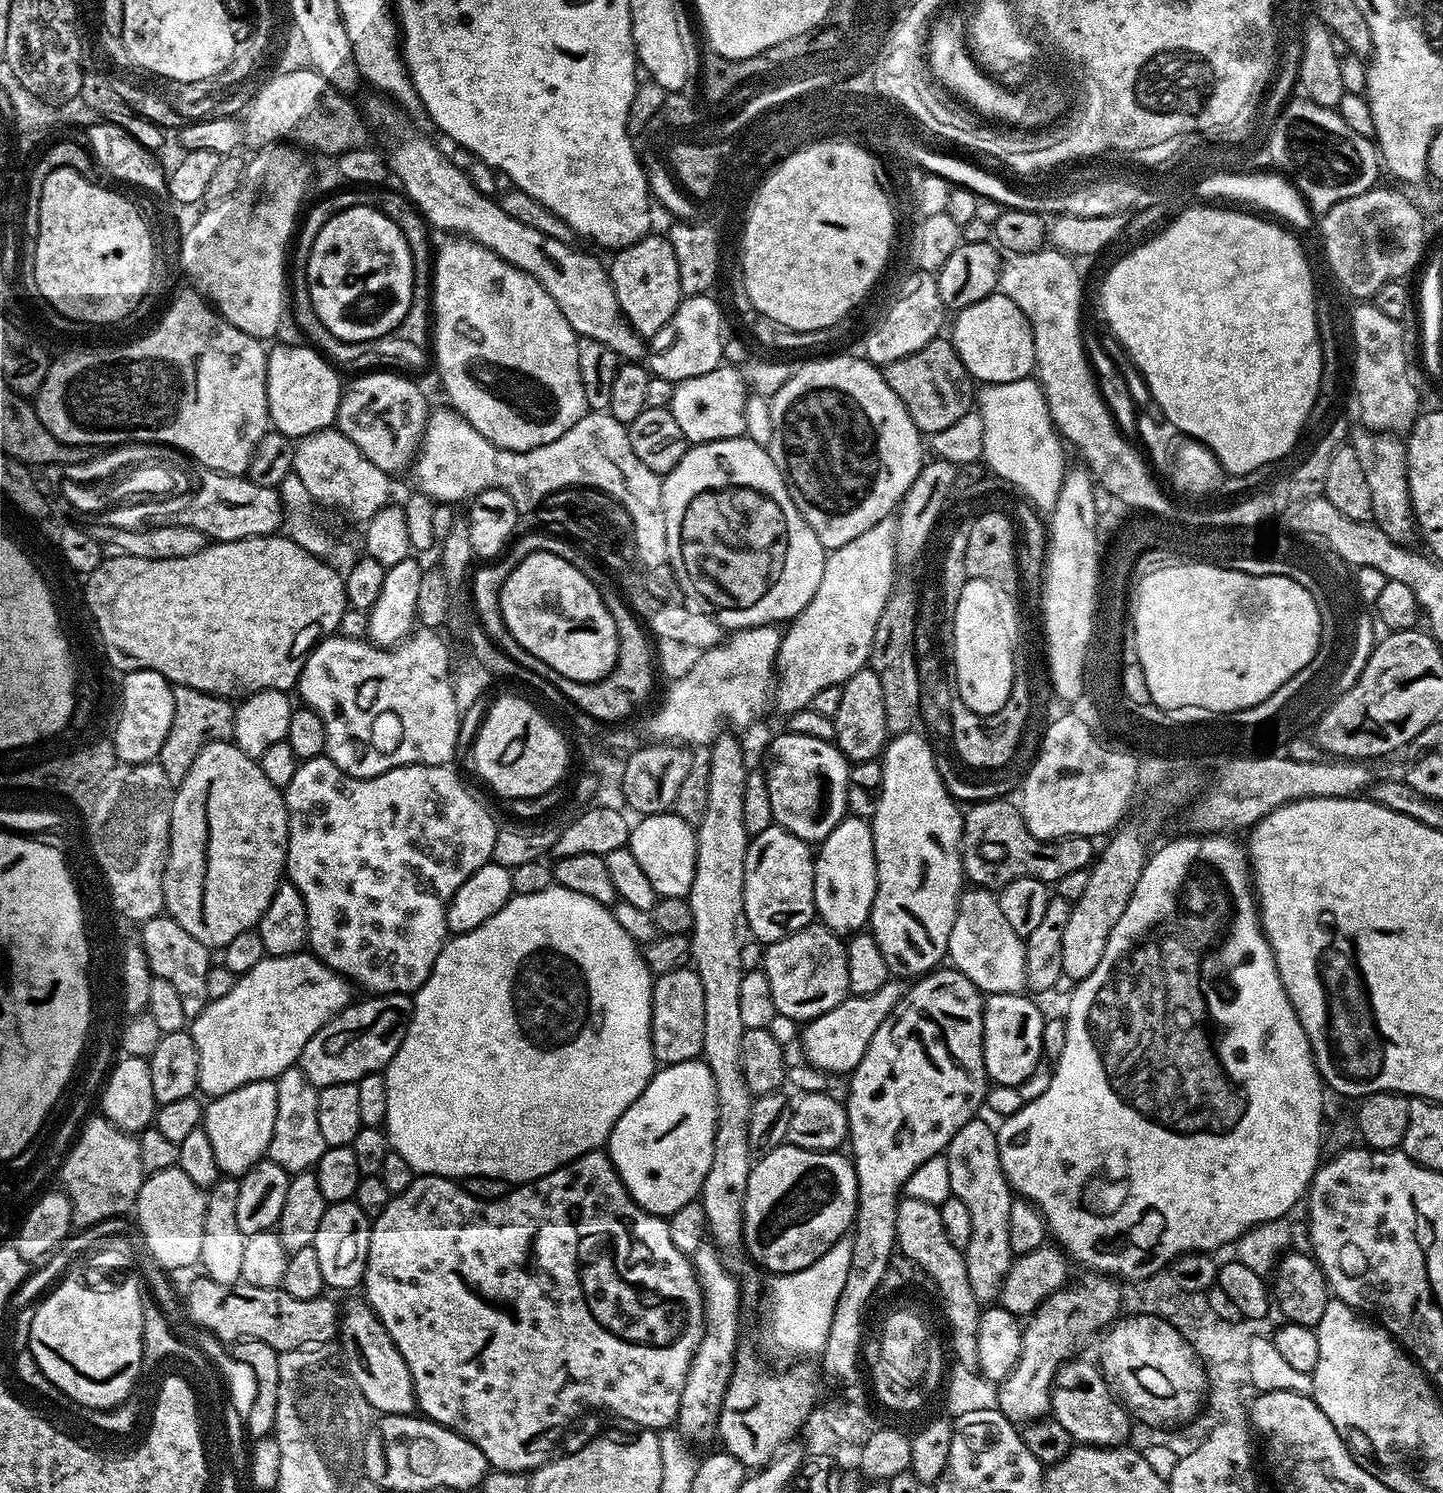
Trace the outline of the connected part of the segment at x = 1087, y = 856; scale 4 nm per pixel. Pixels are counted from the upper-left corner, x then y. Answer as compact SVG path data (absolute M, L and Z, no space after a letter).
M1008 798L981 800L973 803L969 808L972 809L969 812L967 809L963 813L964 833L960 839L960 857L964 863L964 875L973 885L989 890L999 890L1023 876L1038 878L1045 882L1055 882L1066 878L1066 874L1074 874L1074 870L1085 870L1093 863L1093 837L1067 836L1055 842L1034 838L1034 834L1030 834L1030 830L1026 826L1019 807L1013 801L1011 804Z

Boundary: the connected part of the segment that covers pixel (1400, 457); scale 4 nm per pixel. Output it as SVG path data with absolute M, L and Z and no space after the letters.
M1356 426L1350 432L1350 445L1362 464L1370 486L1373 506L1372 520L1394 542L1405 546L1417 535L1416 516L1412 513L1410 482L1408 481L1408 445L1399 435L1390 432L1374 432L1371 428Z

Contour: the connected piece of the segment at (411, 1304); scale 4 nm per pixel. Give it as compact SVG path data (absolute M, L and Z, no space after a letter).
M604 1150L588 1152L585 1156L579 1156L577 1160L572 1160L566 1166L562 1166L542 1178L532 1180L529 1184L513 1187L505 1196L497 1200L479 1200L477 1196L470 1195L455 1179L447 1176L417 1175L412 1185L406 1191L393 1195L392 1199L388 1201L386 1210L382 1210L382 1214L372 1220L370 1250L364 1271L362 1292L365 1292L363 1295L366 1297L366 1302L376 1311L376 1317L380 1319L382 1326L386 1326L386 1330L390 1334L394 1346L398 1346L402 1358L406 1358L406 1366L410 1370L416 1391L417 1409L435 1424L446 1426L462 1438L474 1442L474 1446L478 1446L478 1450L482 1450L482 1454L486 1454L489 1465L498 1472L523 1472L525 1474L535 1472L557 1451L557 1449L555 1450L556 1443L560 1439L560 1443L565 1439L566 1433L569 1431L567 1428L576 1419L579 1421L581 1417L588 1414L583 1414L583 1412L588 1412L591 1408L597 1408L600 1412L609 1412L610 1415L617 1416L620 1420L629 1420L630 1423L637 1424L635 1427L640 1430L671 1429L676 1422L678 1401L682 1398L682 1386L686 1386L686 1370L690 1370L690 1358L694 1358L694 1350L698 1350L698 1342L702 1342L702 1330L704 1329L702 1290L698 1286L698 1278L696 1271L692 1268L690 1257L682 1254L682 1250L678 1250L678 1246L674 1246L674 1242L670 1239L668 1221L665 1217L650 1214L636 1205L634 1198L628 1193L624 1183L620 1181L620 1175L616 1172L616 1167L612 1165L612 1159Z

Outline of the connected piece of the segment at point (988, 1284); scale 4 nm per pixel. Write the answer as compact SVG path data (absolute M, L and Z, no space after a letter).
M974 1118L954 1134L946 1149L950 1166L950 1190L970 1210L970 1242L963 1249L966 1270L970 1274L970 1290L981 1302L999 1297L1000 1285L1008 1275L1014 1253L1010 1246L1010 1206L1014 1193L1002 1170L996 1141L997 1129L981 1118Z

